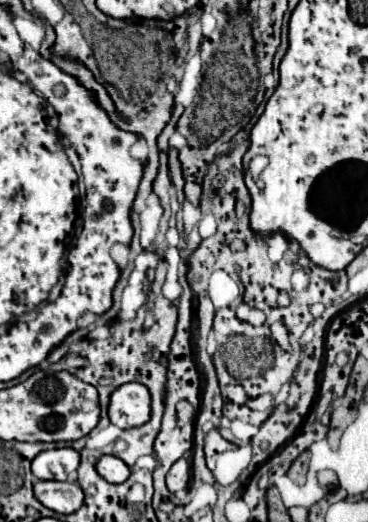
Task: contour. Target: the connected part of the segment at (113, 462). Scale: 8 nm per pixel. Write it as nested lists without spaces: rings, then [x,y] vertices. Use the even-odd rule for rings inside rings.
[[[102,455],[96,463],[96,471],[110,483],[122,483],[130,475],[128,465],[114,455]]]

